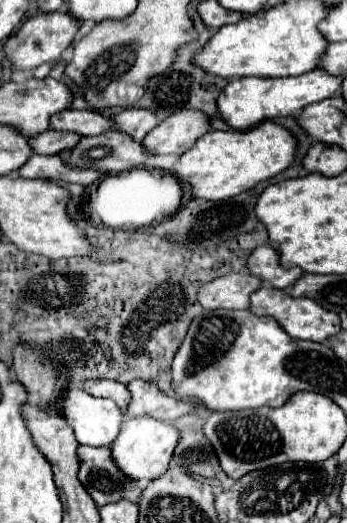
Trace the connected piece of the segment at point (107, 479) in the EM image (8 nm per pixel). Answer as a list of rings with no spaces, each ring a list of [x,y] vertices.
[[[79,445],[77,457],[79,481],[97,505],[113,503],[119,499],[129,499],[137,503],[143,489],[115,467],[109,447]]]

